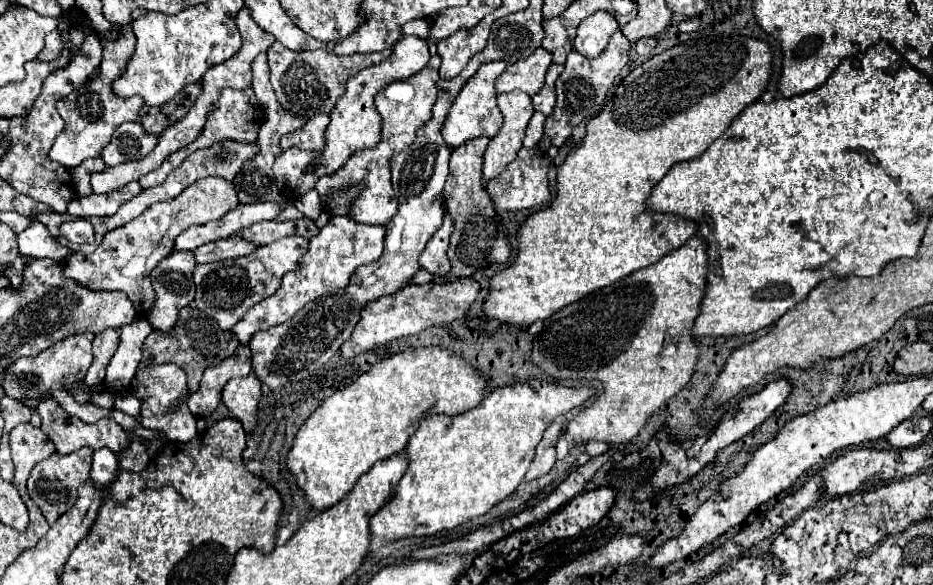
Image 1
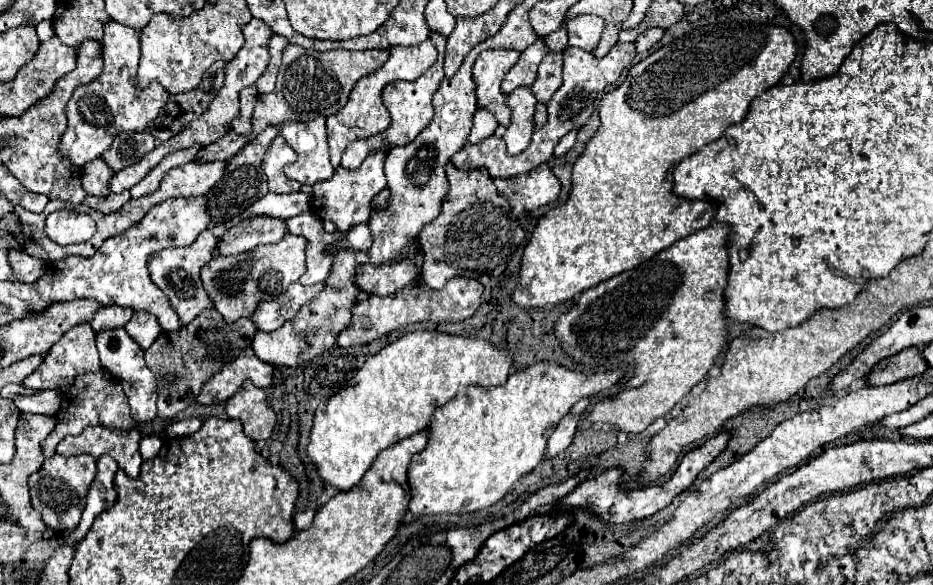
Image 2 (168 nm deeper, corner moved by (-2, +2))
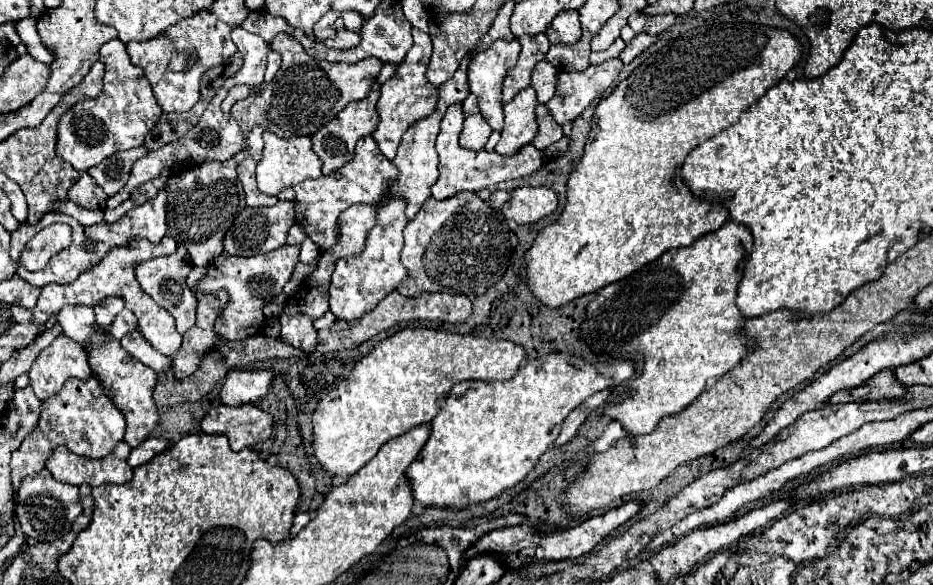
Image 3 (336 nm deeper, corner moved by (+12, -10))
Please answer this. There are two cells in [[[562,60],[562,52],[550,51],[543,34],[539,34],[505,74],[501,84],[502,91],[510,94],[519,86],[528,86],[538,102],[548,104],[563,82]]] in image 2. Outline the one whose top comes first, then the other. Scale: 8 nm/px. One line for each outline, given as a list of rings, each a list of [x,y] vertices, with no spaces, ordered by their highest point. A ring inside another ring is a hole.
[[[539,34],[535,42],[521,52],[515,65],[505,74],[501,88],[505,94],[510,94],[519,86],[530,87],[537,79],[539,64],[549,52],[549,47]]]
[[[549,51],[539,64],[537,79],[530,87],[541,104],[548,104],[562,85],[562,60],[562,52]]]

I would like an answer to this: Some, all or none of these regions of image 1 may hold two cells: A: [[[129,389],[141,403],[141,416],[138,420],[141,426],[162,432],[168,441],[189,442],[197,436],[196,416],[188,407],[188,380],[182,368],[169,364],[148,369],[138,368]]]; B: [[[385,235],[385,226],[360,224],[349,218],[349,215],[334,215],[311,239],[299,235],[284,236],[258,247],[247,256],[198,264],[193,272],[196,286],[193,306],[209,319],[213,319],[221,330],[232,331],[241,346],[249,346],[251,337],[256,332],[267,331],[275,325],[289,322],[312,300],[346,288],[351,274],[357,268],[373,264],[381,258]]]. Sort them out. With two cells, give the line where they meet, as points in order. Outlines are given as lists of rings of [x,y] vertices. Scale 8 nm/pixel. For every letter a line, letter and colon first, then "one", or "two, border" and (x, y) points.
A: one
B: two, border (309, 239), (296, 267), (287, 271), (278, 287), (253, 305), (231, 330)

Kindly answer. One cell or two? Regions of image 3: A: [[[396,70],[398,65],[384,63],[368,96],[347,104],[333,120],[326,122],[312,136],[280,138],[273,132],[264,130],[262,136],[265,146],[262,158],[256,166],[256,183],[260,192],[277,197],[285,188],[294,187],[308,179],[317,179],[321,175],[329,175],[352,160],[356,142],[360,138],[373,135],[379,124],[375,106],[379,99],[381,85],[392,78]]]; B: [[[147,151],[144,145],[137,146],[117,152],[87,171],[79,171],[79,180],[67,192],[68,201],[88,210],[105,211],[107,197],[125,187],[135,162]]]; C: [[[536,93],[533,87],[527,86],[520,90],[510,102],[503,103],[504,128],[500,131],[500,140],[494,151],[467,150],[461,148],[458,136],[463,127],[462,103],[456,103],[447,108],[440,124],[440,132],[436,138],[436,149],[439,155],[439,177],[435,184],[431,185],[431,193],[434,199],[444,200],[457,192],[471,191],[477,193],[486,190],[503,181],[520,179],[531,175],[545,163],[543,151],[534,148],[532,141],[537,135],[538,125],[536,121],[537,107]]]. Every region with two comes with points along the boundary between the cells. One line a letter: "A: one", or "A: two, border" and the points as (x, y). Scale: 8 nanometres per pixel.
A: two, border (310, 136), (311, 149), (321, 162), (322, 174)
B: two, border (86, 172), (96, 183), (108, 195)
C: two, border (531, 143), (523, 145), (515, 153), (507, 156), (493, 151)

